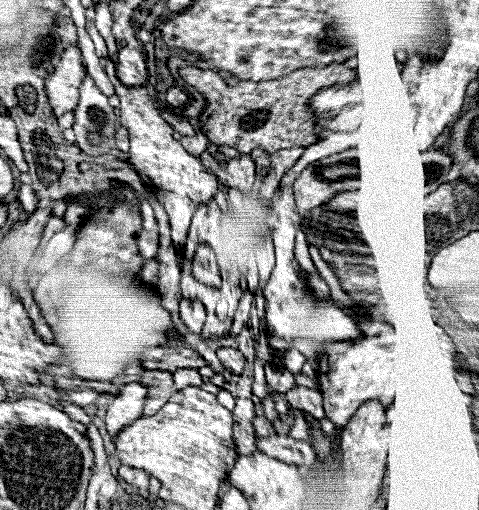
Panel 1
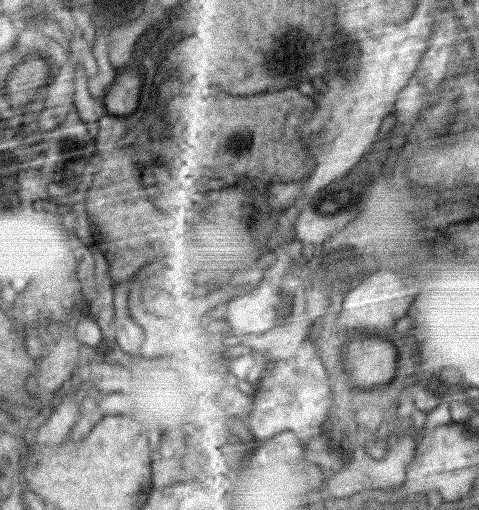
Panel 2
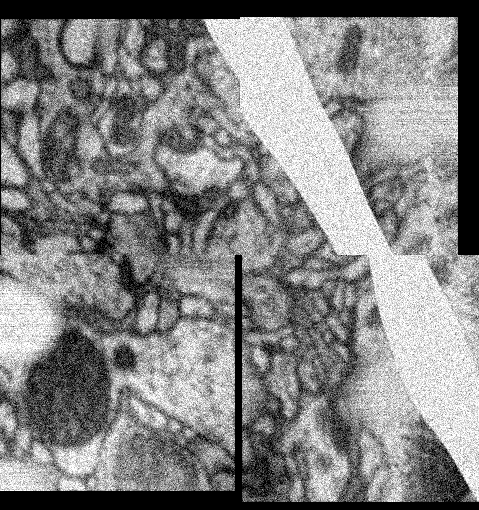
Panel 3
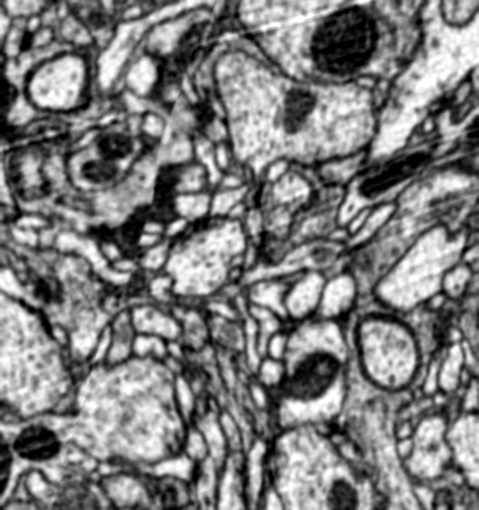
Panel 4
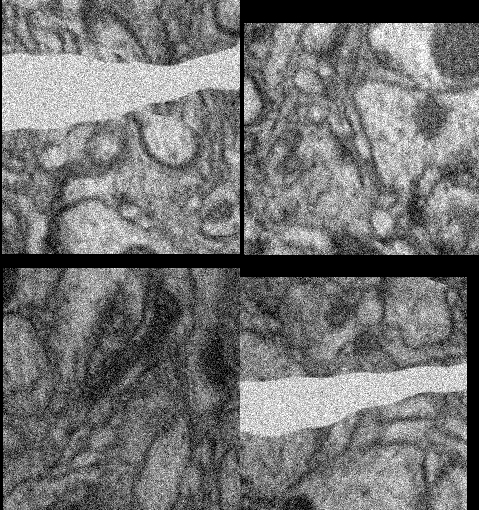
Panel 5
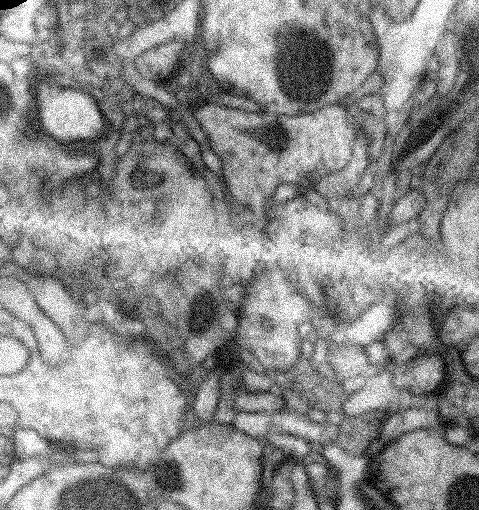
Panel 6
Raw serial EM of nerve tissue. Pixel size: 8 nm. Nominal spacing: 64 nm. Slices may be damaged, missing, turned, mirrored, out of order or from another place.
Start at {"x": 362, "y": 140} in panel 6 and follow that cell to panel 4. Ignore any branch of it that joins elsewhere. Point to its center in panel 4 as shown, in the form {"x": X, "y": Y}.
{"x": 339, "y": 170}

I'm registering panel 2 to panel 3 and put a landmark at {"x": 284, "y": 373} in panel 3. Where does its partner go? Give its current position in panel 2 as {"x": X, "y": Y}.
{"x": 171, "y": 462}

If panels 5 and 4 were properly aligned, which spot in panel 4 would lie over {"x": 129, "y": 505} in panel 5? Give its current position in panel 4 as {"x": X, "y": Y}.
{"x": 393, "y": 278}

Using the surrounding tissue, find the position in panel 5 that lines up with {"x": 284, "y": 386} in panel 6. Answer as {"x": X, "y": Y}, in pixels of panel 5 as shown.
{"x": 441, "y": 360}

